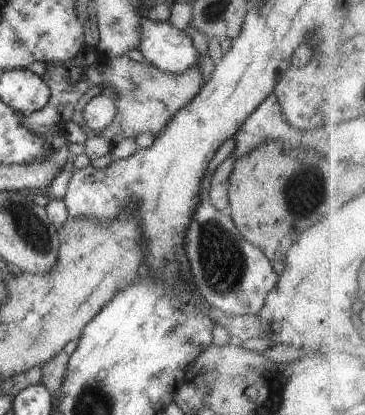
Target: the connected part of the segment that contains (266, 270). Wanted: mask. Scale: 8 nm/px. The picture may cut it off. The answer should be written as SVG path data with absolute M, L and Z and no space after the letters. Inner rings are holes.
M234 136L225 140L208 164L202 182L200 203L184 234L184 252L189 261L192 281L200 296L211 306L231 316L256 315L265 304L267 293L275 288L278 274L263 252L247 242L237 230L228 211L220 211L208 200L211 174L234 151Z

